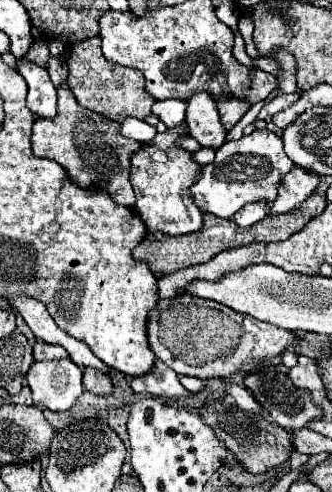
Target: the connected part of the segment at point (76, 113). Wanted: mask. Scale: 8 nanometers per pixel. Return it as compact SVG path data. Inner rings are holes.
M65 82L59 88L59 114L53 120L45 118L35 120L31 146L35 156L55 160L59 166L63 166L69 180L75 182L77 186L105 190L119 206L127 208L135 206L135 192L129 182L129 170L131 156L139 152L143 144L125 138L121 134L121 124L79 106Z

